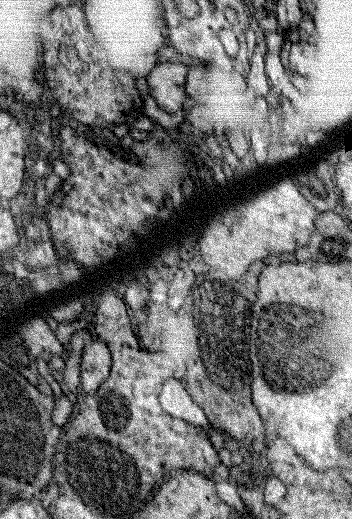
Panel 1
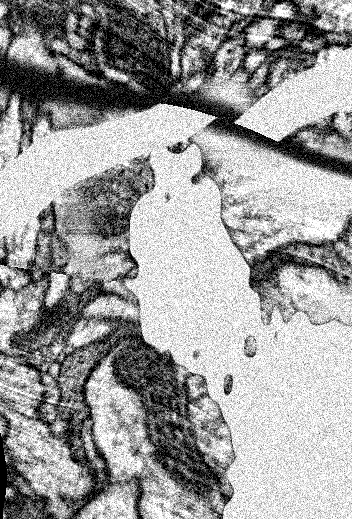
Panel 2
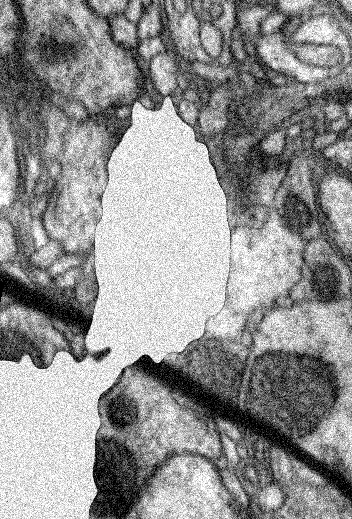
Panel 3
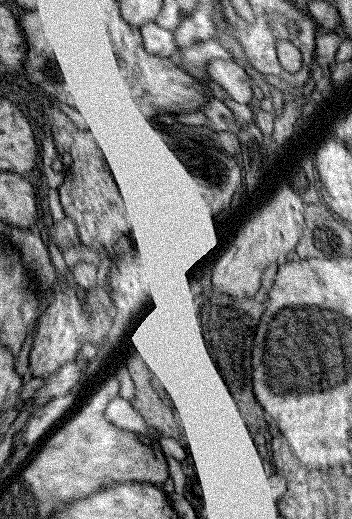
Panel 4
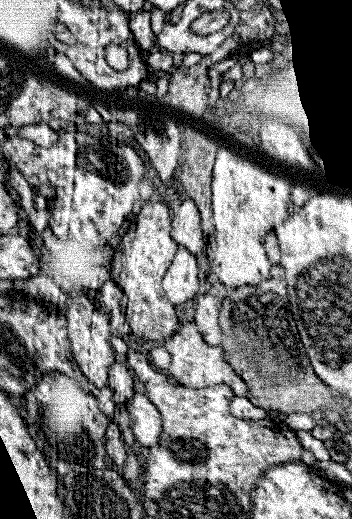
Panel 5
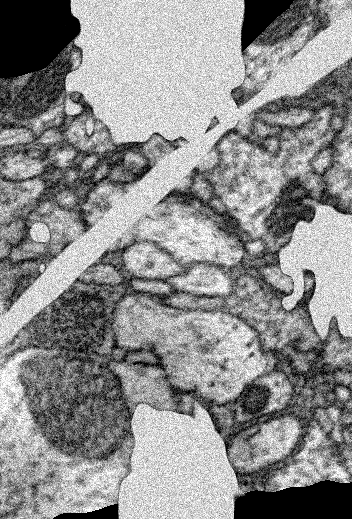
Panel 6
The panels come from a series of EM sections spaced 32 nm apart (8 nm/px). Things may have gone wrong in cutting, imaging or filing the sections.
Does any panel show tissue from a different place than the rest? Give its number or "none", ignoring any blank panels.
2

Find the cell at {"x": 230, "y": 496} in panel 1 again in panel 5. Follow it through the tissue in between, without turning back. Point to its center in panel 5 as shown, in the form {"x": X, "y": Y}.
{"x": 336, "y": 472}

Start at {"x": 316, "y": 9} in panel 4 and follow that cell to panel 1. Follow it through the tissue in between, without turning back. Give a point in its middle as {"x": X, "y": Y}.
{"x": 258, "y": 0}

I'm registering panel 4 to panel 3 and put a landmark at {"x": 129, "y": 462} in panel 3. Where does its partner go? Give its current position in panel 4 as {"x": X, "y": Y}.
{"x": 28, "y": 493}

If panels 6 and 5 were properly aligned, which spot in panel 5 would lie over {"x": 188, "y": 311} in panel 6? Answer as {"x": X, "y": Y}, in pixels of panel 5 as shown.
{"x": 217, "y": 224}

